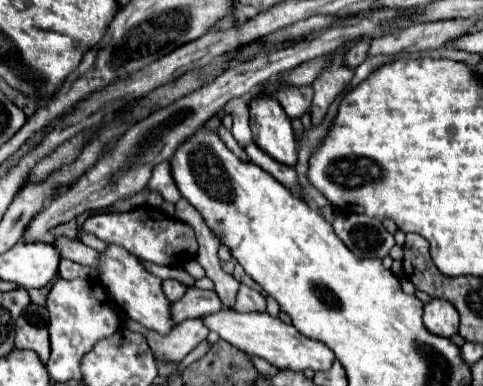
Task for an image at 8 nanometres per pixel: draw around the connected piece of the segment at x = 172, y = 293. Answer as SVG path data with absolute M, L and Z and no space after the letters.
M163 280L163 294L167 296L167 300L175 302L179 300L183 294L187 292L187 286L177 282L177 280Z

